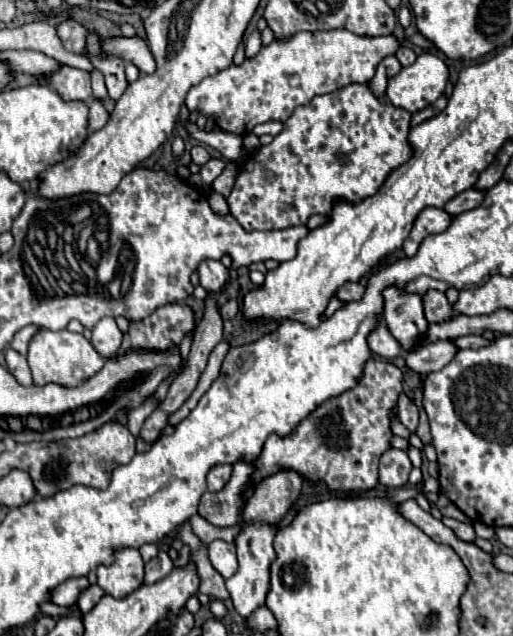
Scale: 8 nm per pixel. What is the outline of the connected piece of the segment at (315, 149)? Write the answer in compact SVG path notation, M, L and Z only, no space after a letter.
M348 84L332 94L312 98L310 104L294 110L284 122L284 130L268 146L262 146L244 160L234 190L228 196L230 214L246 230L282 230L306 224L312 214L328 214L336 198L358 202L376 194L390 172L414 154L408 142L410 118L410 112L376 98L368 84Z

